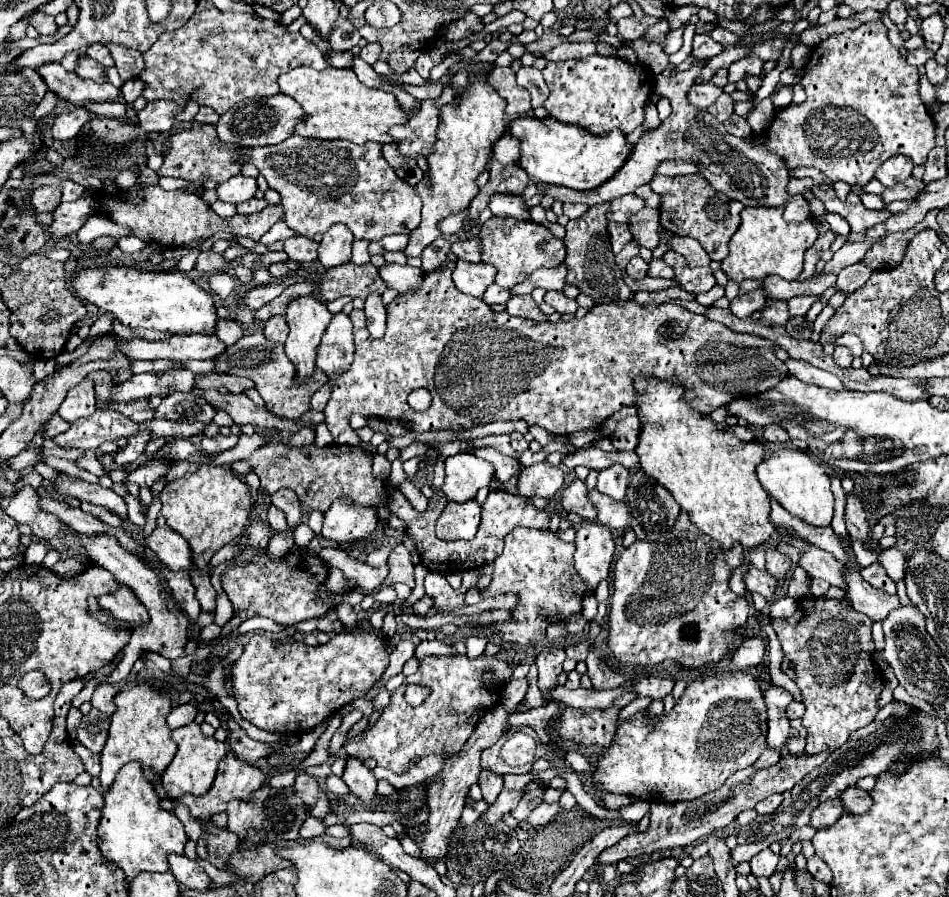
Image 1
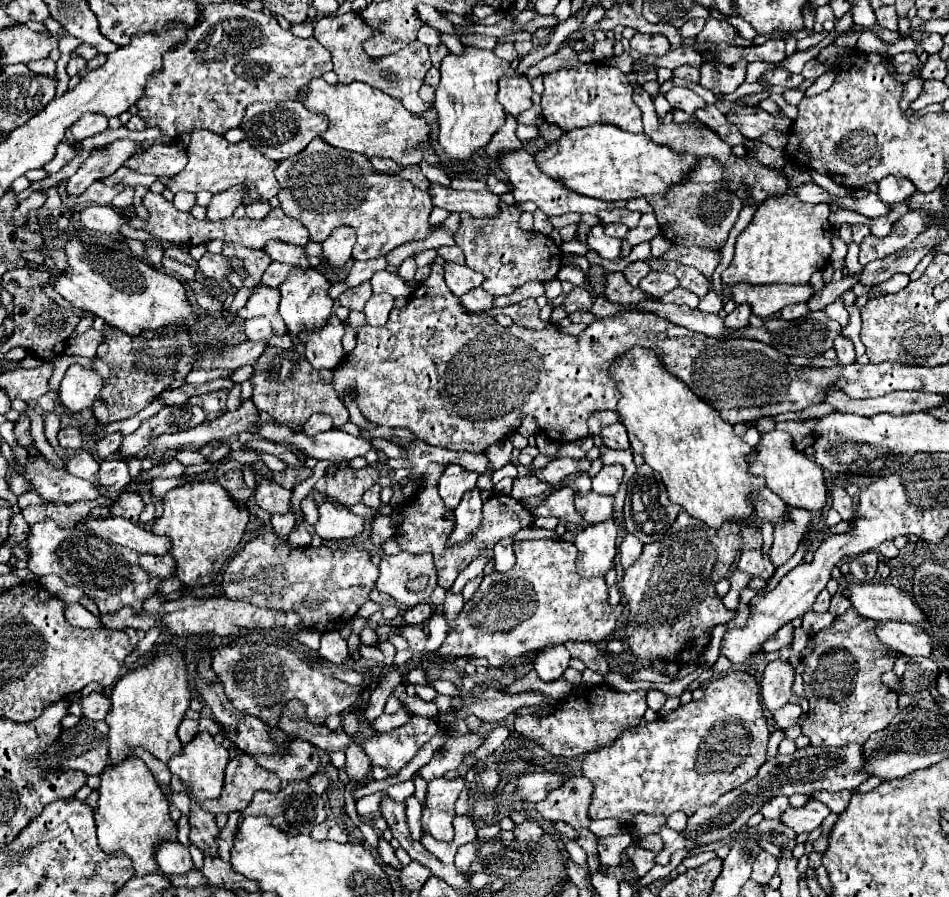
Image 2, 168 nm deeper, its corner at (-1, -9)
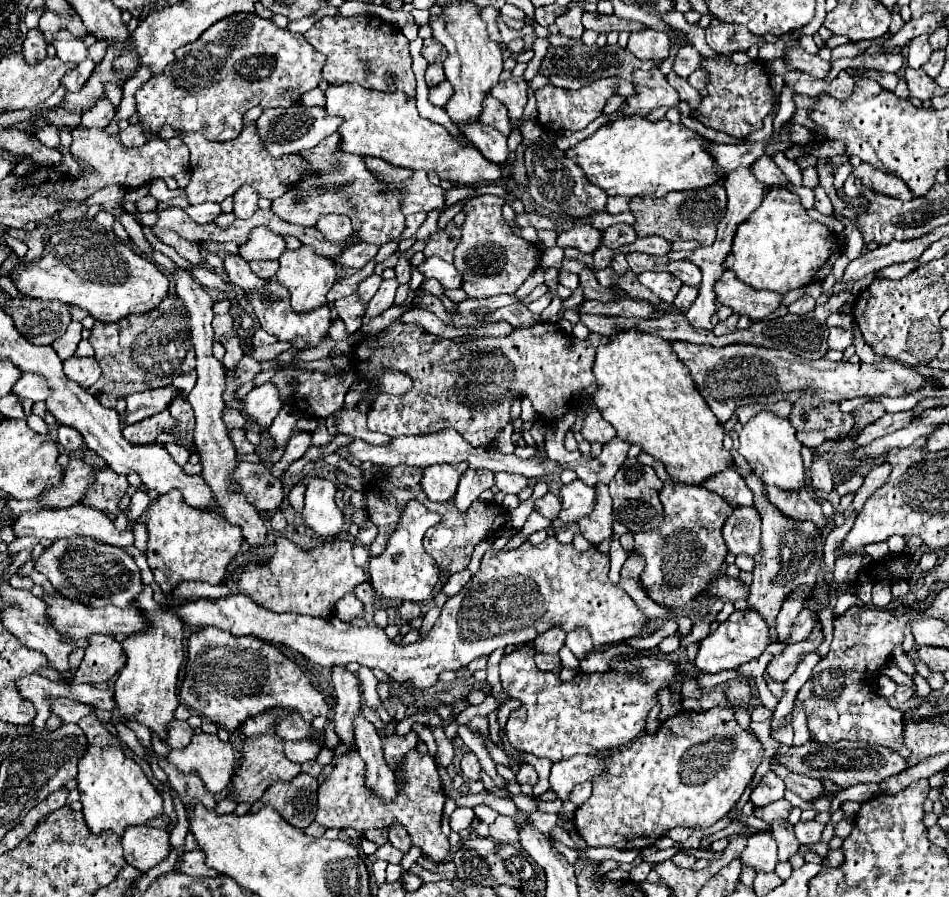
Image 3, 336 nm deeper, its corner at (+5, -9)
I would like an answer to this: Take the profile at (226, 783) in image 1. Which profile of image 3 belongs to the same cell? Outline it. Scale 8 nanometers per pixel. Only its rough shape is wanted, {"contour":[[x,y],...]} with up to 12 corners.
{"contour":[[274,729],[244,743],[230,797],[256,803],[300,765]]}

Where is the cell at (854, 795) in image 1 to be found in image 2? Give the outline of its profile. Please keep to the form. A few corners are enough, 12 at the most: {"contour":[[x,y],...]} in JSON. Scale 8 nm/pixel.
{"contour":[[814,791],[814,799],[828,805],[834,813],[842,813],[852,791]]}

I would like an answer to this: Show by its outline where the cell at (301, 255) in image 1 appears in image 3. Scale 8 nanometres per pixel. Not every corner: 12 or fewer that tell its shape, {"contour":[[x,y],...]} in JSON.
{"contour":[[268,227],[250,231],[240,245],[246,261],[278,259],[286,243]]}

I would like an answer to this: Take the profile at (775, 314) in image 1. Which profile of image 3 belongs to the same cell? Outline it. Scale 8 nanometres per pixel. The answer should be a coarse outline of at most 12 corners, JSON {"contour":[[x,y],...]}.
{"contour":[[804,295],[788,307],[790,313],[804,315],[816,307],[814,297]]}

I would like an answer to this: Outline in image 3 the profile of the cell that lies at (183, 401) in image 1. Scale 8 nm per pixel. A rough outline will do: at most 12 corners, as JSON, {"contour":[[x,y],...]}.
{"contour":[[164,409],[144,421],[124,427],[124,437],[134,445],[150,445],[172,427]]}

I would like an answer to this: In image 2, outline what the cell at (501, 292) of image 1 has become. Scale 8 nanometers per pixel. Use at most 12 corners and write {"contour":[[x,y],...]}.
{"contour":[[482,287],[462,295],[460,303],[470,311],[494,309],[494,297]]}

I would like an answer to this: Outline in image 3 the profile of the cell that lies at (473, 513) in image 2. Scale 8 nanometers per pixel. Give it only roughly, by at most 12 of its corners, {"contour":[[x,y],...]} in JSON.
{"contour":[[466,469],[456,491],[456,505],[466,511],[494,485],[494,473]]}

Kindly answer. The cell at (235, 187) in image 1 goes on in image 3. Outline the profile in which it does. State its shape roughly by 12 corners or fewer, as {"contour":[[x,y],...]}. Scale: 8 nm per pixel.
{"contour":[[218,203],[190,205],[196,223],[212,223],[222,211]]}

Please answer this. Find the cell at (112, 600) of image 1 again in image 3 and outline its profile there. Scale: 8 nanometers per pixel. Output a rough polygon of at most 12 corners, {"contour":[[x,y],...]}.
{"contour":[[60,539],[36,571],[88,607],[128,607],[134,559],[92,539]]}

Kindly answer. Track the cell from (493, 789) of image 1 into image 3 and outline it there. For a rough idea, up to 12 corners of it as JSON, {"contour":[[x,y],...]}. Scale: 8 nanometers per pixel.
{"contour":[[472,751],[464,753],[460,769],[470,779],[480,779],[480,763]]}

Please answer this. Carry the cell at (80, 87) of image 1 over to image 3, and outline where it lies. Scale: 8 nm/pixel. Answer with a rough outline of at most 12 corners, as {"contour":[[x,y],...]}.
{"contour":[[36,27],[24,41],[28,63],[46,59],[48,47],[44,33]]}

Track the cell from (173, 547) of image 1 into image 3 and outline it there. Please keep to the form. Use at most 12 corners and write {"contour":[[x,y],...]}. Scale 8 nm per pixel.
{"contour":[[76,503],[68,509],[24,511],[16,537],[94,537],[114,547],[134,545],[102,511]]}

